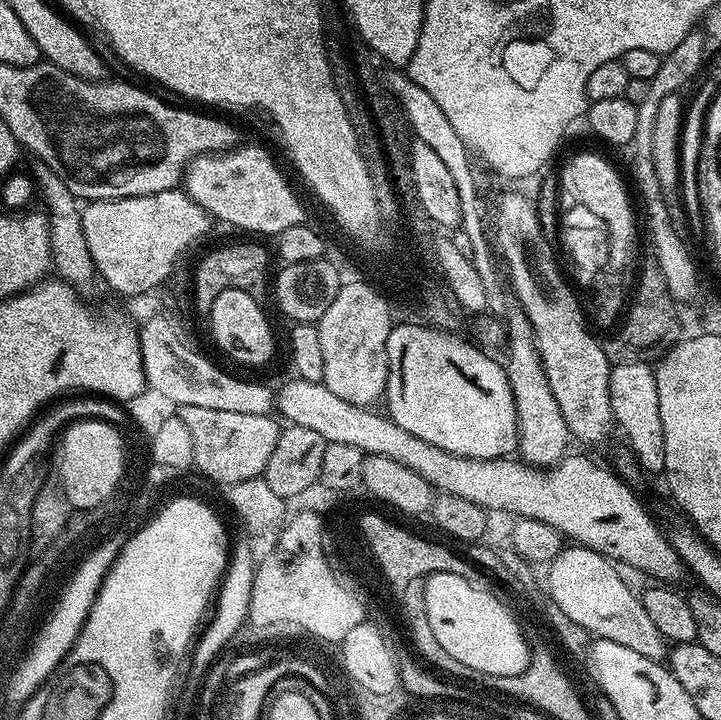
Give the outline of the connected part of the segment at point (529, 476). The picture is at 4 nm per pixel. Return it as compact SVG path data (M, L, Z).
M299 378L282 385L280 392L278 388L274 404L288 424L306 426L306 430L322 434L327 443L356 447L370 456L394 458L394 462L402 462L402 466L410 466L410 470L422 474L433 489L466 498L466 502L474 502L488 512L516 512L526 519L546 522L573 545L594 550L625 569L637 568L653 576L656 579L653 581L676 582L672 580L679 578L680 571L685 571L685 564L668 540L665 529L652 521L643 502L623 484L625 481L615 471L612 473L595 464L588 456L565 455L559 464L547 470L533 468L516 458L471 460L455 456L414 438L414 434L394 423L391 416L378 416L365 405L346 402L346 398L338 398L323 382L306 382Z

